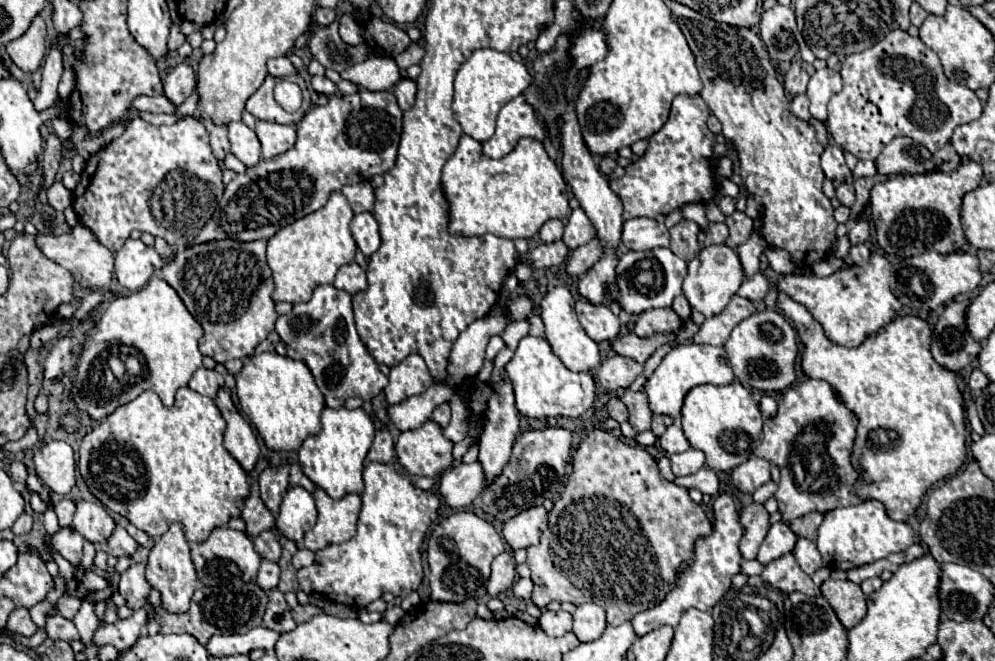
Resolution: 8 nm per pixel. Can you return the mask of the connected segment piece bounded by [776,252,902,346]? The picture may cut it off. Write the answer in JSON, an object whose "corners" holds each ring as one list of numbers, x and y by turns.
{"corners":[[872,254,864,266,846,266,830,276,784,276,776,290,786,292,792,300,804,304,808,312,824,326,826,336,840,346,860,346,872,332,886,326,902,308,888,288,890,262,882,254]]}

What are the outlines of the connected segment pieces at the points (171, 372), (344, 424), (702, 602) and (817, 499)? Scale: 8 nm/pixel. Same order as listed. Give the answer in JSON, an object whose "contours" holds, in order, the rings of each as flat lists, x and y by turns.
{"contours":[[[152,278,142,290,122,296,110,302,110,306,96,320,96,328,88,336,84,350,78,360,76,376,72,378,72,400,80,412,88,414,94,420,106,418,118,406,134,400,144,390,154,390,166,408,174,404,174,394,180,386,186,386,192,374,202,366,202,354,198,350,198,340,204,330,198,320,188,312,178,292,162,278]],[[324,408,322,410,322,430,310,438,306,438,298,450,298,460,304,474,320,488,324,488,334,500,346,496,350,492,360,494,364,490,362,466,364,458,374,440,374,422,364,408,348,410,340,408]],[[720,494,714,500,714,526,712,526,712,534,702,536,696,540,694,544,694,560,692,564,680,572,674,588,666,594,666,598,654,606,652,610,644,610,640,614,636,614,632,618,632,626,636,636,644,636,648,632,652,632,658,626,676,626,680,616,690,610,690,608,698,608,698,610,706,610,710,612,714,608,714,604,728,592,730,584,732,584,732,576,740,572,740,564,742,564,742,554,740,554,740,538,744,536,744,528,740,524,740,516,736,510,736,504,732,500,732,496,728,494]],[[810,378,784,392,776,416,764,420,764,438,754,452,770,464,780,466,780,486,774,496,784,522,810,512,828,514,836,508,864,502,854,492,860,470,850,462,856,426,856,414,844,406,826,380]]]}

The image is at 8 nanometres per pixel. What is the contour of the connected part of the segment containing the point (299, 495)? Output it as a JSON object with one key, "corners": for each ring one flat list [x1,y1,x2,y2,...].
{"corners":[[290,486,280,502,276,528,290,540,302,542,312,524,316,524,316,506,312,494,302,486]]}

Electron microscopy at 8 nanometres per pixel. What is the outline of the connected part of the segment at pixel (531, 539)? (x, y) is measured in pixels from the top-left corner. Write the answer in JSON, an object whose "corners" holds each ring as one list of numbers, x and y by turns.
{"corners":[[534,506,510,518,502,530,510,548,516,550,516,548,528,548,528,546,538,544,540,534,548,524,546,516,548,516,548,511,544,506]]}

